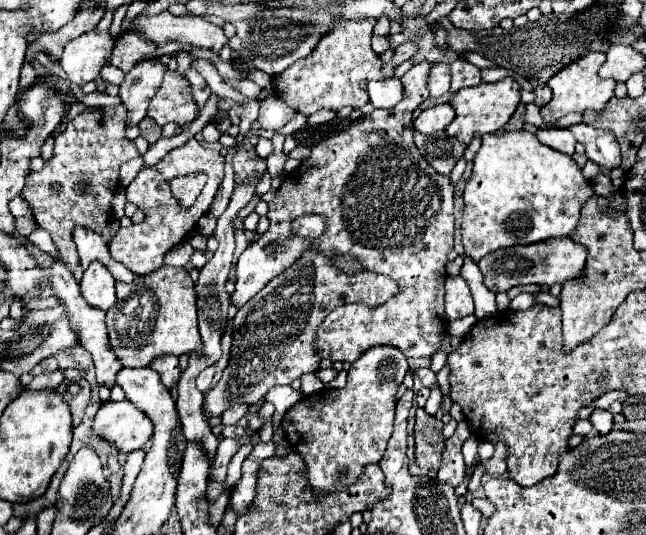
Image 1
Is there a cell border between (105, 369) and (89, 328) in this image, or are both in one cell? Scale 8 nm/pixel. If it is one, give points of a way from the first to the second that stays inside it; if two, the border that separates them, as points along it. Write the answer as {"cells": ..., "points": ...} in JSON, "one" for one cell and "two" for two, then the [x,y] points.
{"cells":"one","points":[[99,349]]}

